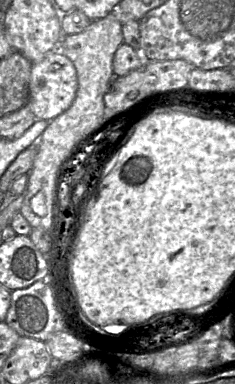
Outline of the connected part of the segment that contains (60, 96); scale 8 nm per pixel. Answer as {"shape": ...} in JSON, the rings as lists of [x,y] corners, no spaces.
{"shape":[[[52,51],[42,61],[32,65],[29,97],[25,106],[33,112],[37,120],[50,121],[70,107],[76,96],[77,87],[77,72],[72,61],[61,51]]]}

